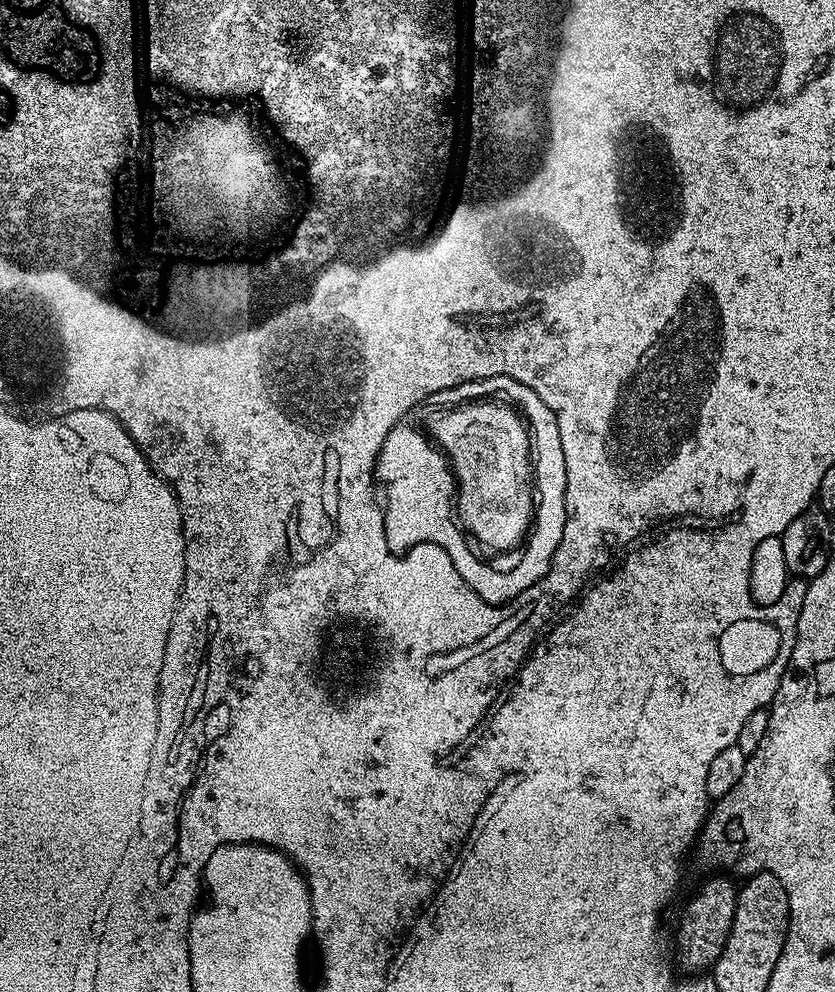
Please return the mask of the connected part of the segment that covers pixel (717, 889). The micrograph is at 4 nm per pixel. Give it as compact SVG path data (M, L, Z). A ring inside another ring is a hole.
M712 876L702 881L700 889L689 898L680 916L680 925L676 928L676 944L674 940L674 960L681 973L704 974L707 968L708 971L715 969L734 926L737 891L737 881L727 880L724 876Z

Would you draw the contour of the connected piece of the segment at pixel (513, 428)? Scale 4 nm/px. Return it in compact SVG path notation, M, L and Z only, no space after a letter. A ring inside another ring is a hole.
M464 408L464 412L456 412L456 416L447 416L444 412L444 420L436 424L436 436L440 436L440 444L452 452L452 460L456 460L456 472L460 472L460 508L464 508L464 520L472 524L472 532L480 536L480 540L488 540L488 544L496 544L496 548L506 548L516 540L516 536L526 534L524 520L528 520L528 468L524 468L524 432L520 432L522 424L516 424L504 408Z

